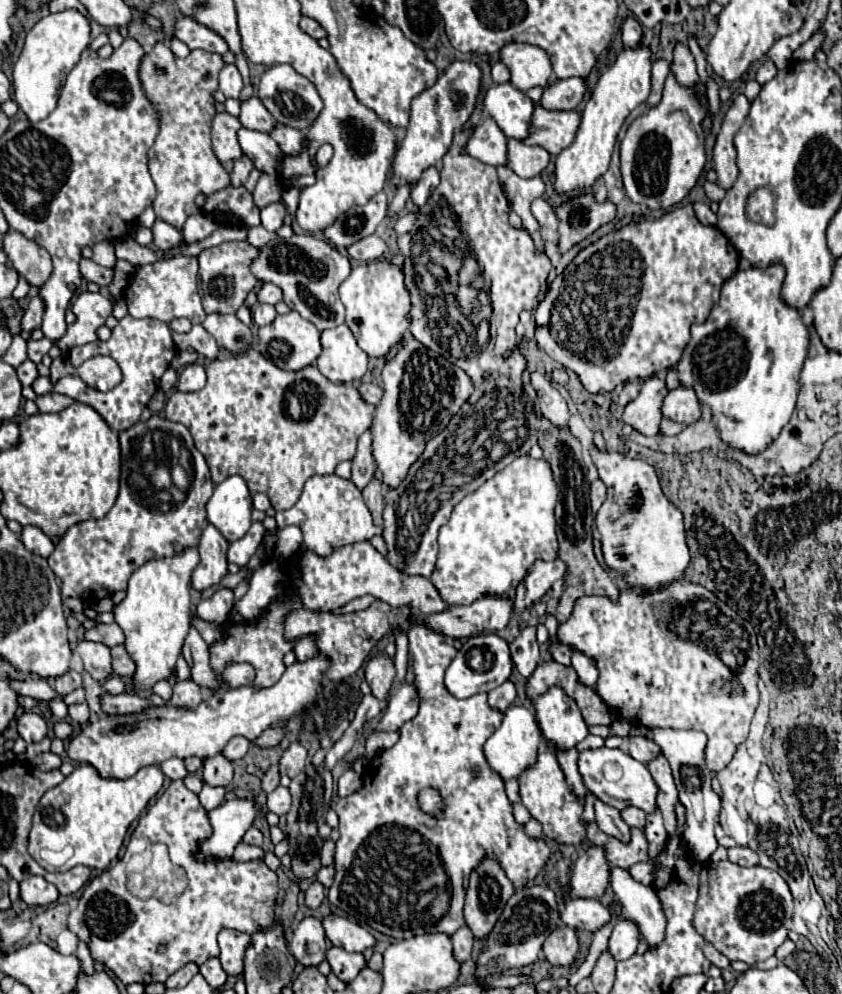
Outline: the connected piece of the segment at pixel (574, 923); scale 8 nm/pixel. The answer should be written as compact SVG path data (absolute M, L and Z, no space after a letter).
M565 892L563 904L565 910L561 910L561 920L575 930L595 932L611 920L609 908L605 908L597 898L571 898L571 894Z

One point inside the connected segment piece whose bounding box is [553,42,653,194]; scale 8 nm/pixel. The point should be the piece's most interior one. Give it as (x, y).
(627, 83)

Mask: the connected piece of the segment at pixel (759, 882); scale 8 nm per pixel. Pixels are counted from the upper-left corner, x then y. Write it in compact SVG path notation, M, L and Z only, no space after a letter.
M729 860L705 862L699 880L695 930L729 960L755 964L767 960L787 940L793 898L785 880L763 866L741 868Z

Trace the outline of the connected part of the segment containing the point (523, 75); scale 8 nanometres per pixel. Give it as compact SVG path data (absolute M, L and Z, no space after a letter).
M507 44L501 50L501 60L511 72L511 84L523 92L535 86L547 86L553 66L545 50L533 44Z

